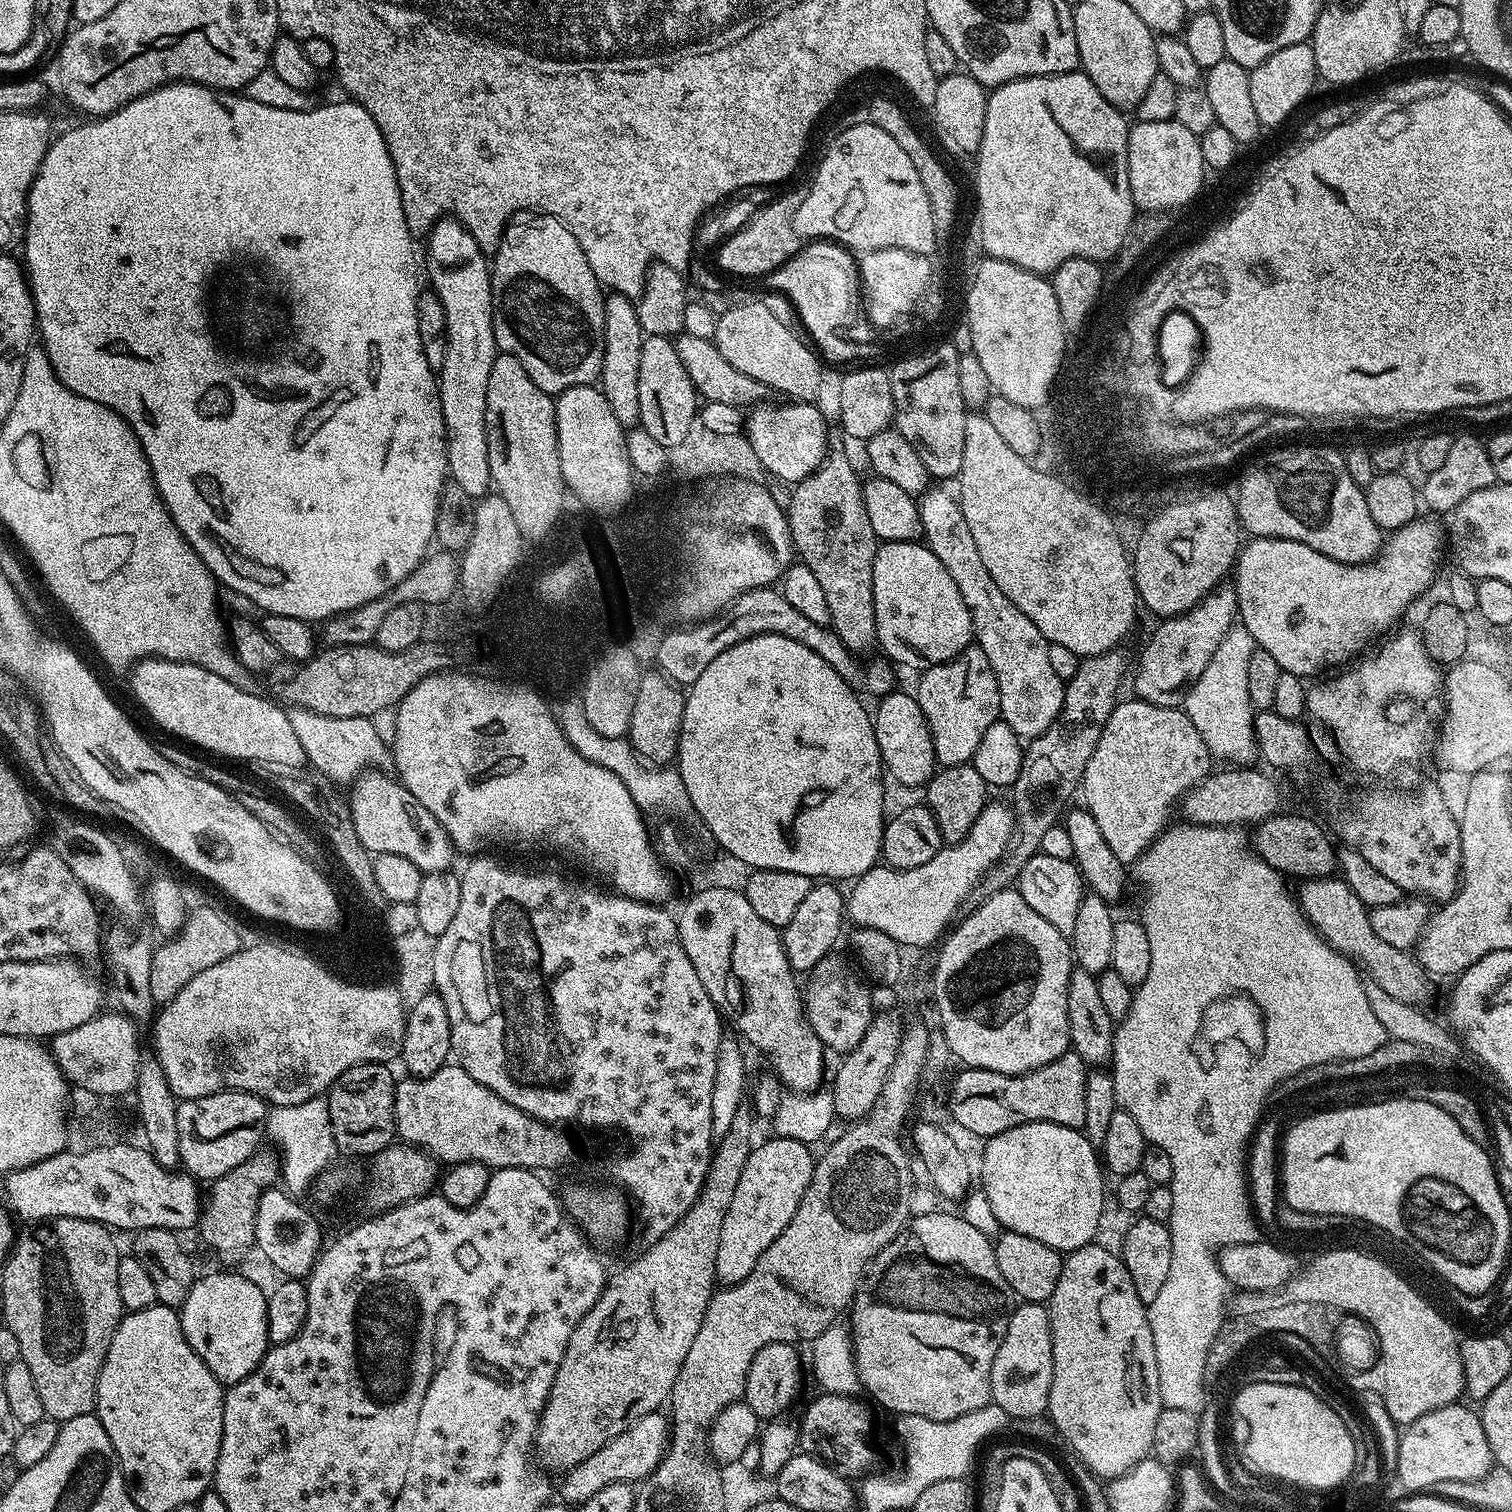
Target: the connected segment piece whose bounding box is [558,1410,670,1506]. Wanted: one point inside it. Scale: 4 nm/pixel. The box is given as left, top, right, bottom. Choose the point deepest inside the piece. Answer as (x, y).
(630, 1458)

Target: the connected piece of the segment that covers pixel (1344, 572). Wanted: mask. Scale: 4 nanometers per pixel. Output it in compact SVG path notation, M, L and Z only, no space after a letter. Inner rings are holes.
M1423 518L1411 520L1406 526L1391 533L1390 540L1392 544L1385 543L1381 547L1375 562L1343 564L1318 554L1318 550L1302 542L1279 540L1273 536L1249 539L1249 544L1247 541L1241 547L1234 565L1239 623L1252 635L1257 648L1272 655L1281 672L1309 678L1315 672L1322 671L1324 664L1344 666L1355 661L1361 653L1371 649L1397 627L1395 624L1407 610L1408 603L1418 599L1431 586L1440 568L1440 555L1446 552L1446 528L1441 521L1439 524L1436 520Z

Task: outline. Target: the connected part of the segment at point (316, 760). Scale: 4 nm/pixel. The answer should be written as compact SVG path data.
M292 708L288 712L290 722L294 726L294 734L298 734L298 742L302 742L304 757L309 765L313 764L325 781L333 785L351 785L369 770L384 770L393 763L394 756L384 745L380 732L373 721L366 716L336 720L332 716L320 716L316 712L308 712L305 708Z

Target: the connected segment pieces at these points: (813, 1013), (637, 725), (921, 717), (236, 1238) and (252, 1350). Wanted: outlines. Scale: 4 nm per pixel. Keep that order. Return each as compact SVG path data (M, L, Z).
M829 954L807 973L808 989L802 992L808 1025L827 1049L847 1054L862 1042L874 1015L872 992L852 973L852 968L837 954Z
M641 675L635 685L636 697L632 713L626 721L626 736L631 740L632 748L636 751L637 756L656 766L668 766L677 759L680 750L685 693L667 676L655 675Z
M893 690L887 696L879 697L880 704L874 708L872 725L876 731L876 741L880 751L880 763L883 771L888 772L900 784L908 788L927 785L936 775L938 765L934 754L932 731L928 725L926 714L922 714L922 706L918 706L915 695L908 696L901 690Z
M258 1150L242 1166L230 1170L225 1176L219 1176L211 1181L212 1193L207 1193L206 1203L203 1205L198 1233L200 1240L206 1247L221 1260L221 1265L236 1266L239 1260L248 1256L248 1251L253 1251L256 1243L254 1226L258 1214L258 1204L262 1194L267 1188L277 1187L282 1176L282 1169L277 1153L269 1150Z
M236 1270L220 1271L224 1272L201 1275L190 1290L190 1298L178 1311L186 1342L190 1342L221 1385L231 1386L252 1373L268 1353L268 1298L265 1289L239 1276Z

